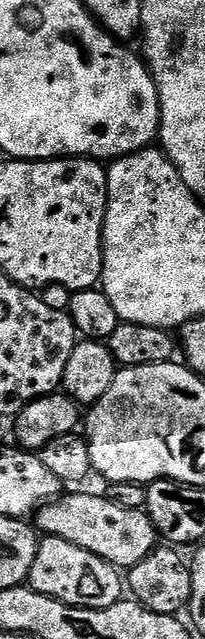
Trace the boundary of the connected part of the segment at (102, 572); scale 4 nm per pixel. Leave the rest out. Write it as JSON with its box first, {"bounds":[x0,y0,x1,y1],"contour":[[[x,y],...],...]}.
{"bounds":[27,536,123,608],"contour":[[[45,536],[38,543],[27,584],[39,594],[47,594],[47,598],[55,598],[72,608],[106,608],[123,596],[123,576],[118,569],[91,554],[91,550],[54,536]]]}

